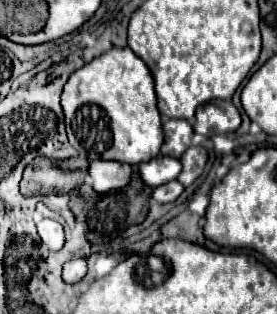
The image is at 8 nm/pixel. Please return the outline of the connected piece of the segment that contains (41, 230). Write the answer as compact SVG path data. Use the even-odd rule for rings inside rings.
M43 219L37 223L37 233L49 251L59 251L65 245L63 225L53 219Z

